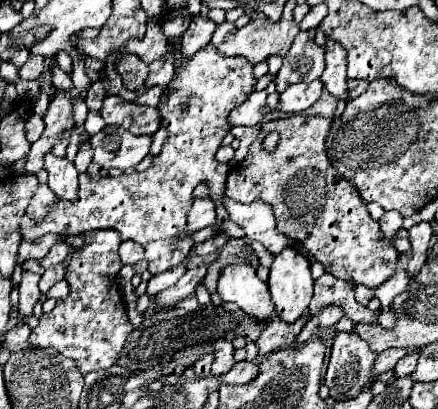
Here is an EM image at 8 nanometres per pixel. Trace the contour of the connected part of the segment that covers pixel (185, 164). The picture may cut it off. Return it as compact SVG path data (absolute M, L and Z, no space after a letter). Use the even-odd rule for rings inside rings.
M153 17L147 23L147 33L143 39L129 39L123 45L123 51L135 53L147 65L155 59L161 59L165 53L173 53L175 78L169 83L171 95L167 95L167 99L161 99L159 105L159 113L167 127L167 139L161 155L157 155L153 159L153 165L143 173L135 171L133 175L123 173L119 177L111 175L91 177L87 171L81 171L77 199L73 201L57 199L49 213L37 223L29 215L21 217L19 231L25 241L39 239L47 233L81 235L95 229L115 229L123 239L137 241L145 247L149 271L157 275L179 265L193 247L193 241L189 237L181 239L179 243L175 243L175 239L187 225L187 211L191 209L193 203L193 187L197 187L199 183L207 183L211 199L227 209L229 217L239 227L243 227L249 239L261 241L263 247L273 255L277 255L283 247L293 245L289 237L277 231L273 209L269 205L265 203L241 205L225 197L225 181L231 167L215 159L215 153L221 147L223 137L231 129L229 123L231 109L241 105L255 89L257 83L253 75L255 65L249 63L245 57L225 57L211 43L207 43L207 47L199 49L191 59L187 59L187 63L183 63L180 43L181 37L169 41L163 35L161 21Z

